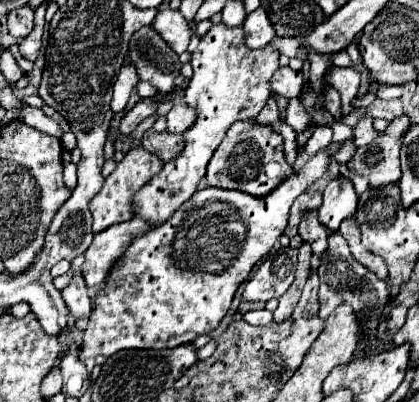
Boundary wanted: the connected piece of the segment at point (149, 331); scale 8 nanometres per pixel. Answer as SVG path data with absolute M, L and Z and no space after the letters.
M336 143L328 145L326 149L318 151L302 169L302 173L294 173L290 179L286 179L286 183L278 185L278 189L274 189L274 195L268 195L266 199L258 199L258 197L252 197L252 195L246 195L242 191L226 191L226 189L218 189L218 187L206 187L206 189L200 189L196 191L186 203L184 203L184 211L178 209L176 215L172 219L168 219L166 223L154 227L152 231L148 231L146 235L142 235L140 239L134 239L134 243L128 247L128 251L122 255L118 267L114 267L110 279L98 289L96 293L96 305L90 313L90 323L88 323L88 329L84 331L84 345L82 345L82 361L86 361L88 357L98 357L98 355L104 355L104 357L112 357L114 353L122 351L122 349L174 349L178 345L184 345L184 343L192 343L198 335L204 335L204 333L210 333L212 329L218 327L218 323L222 321L222 317L228 313L230 309L230 303L234 299L234 293L236 289L240 287L240 283L246 281L248 273L252 271L252 267L272 249L272 245L276 243L276 239L284 233L286 225L288 225L288 215L290 215L290 207L294 203L294 199L306 191L308 185L312 185L316 179L320 179L326 169L328 169L328 163L330 163L330 151L338 147Z

